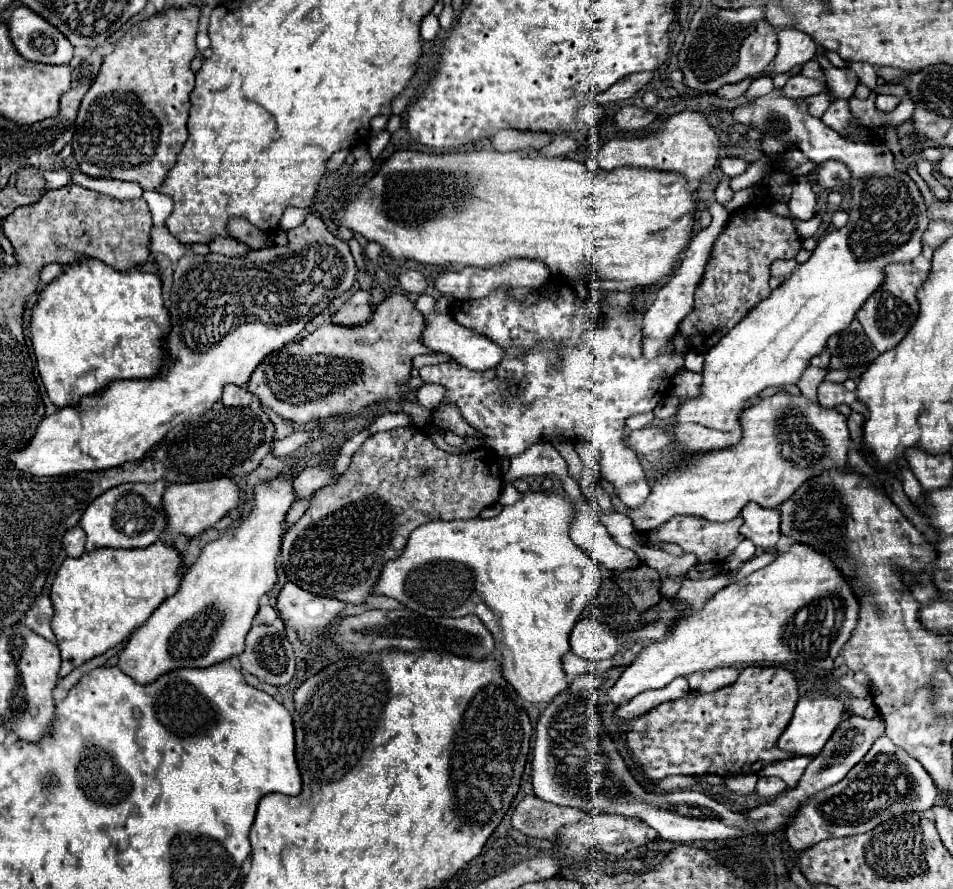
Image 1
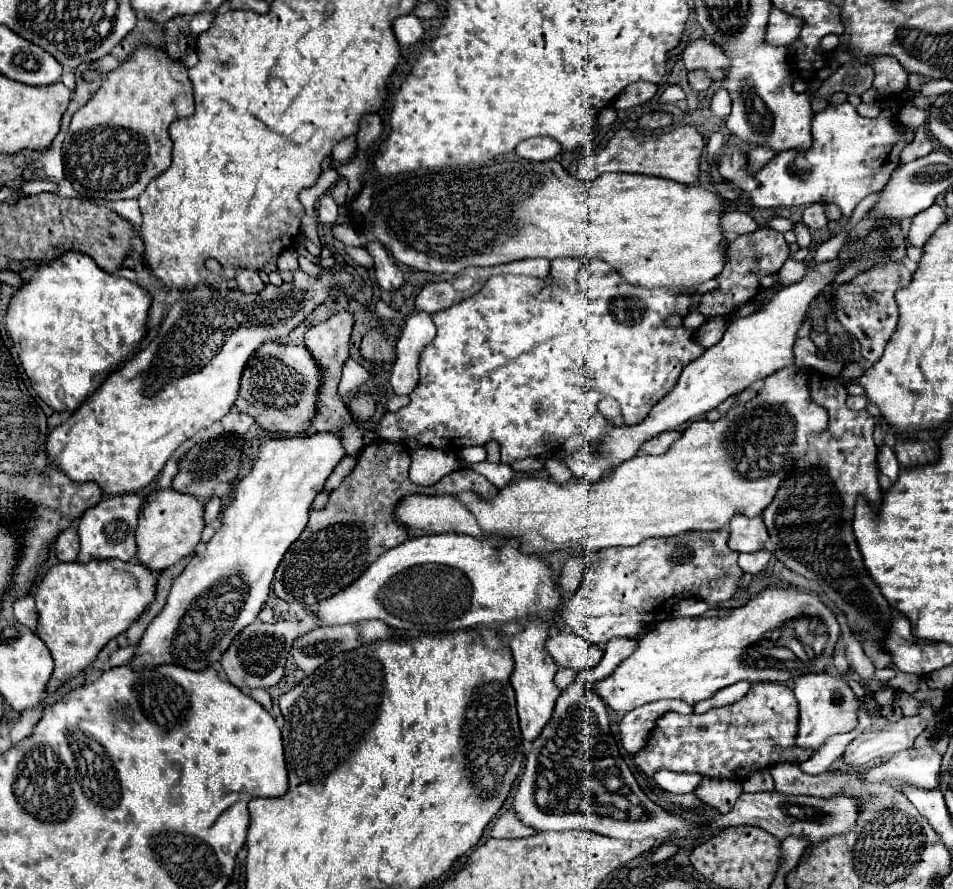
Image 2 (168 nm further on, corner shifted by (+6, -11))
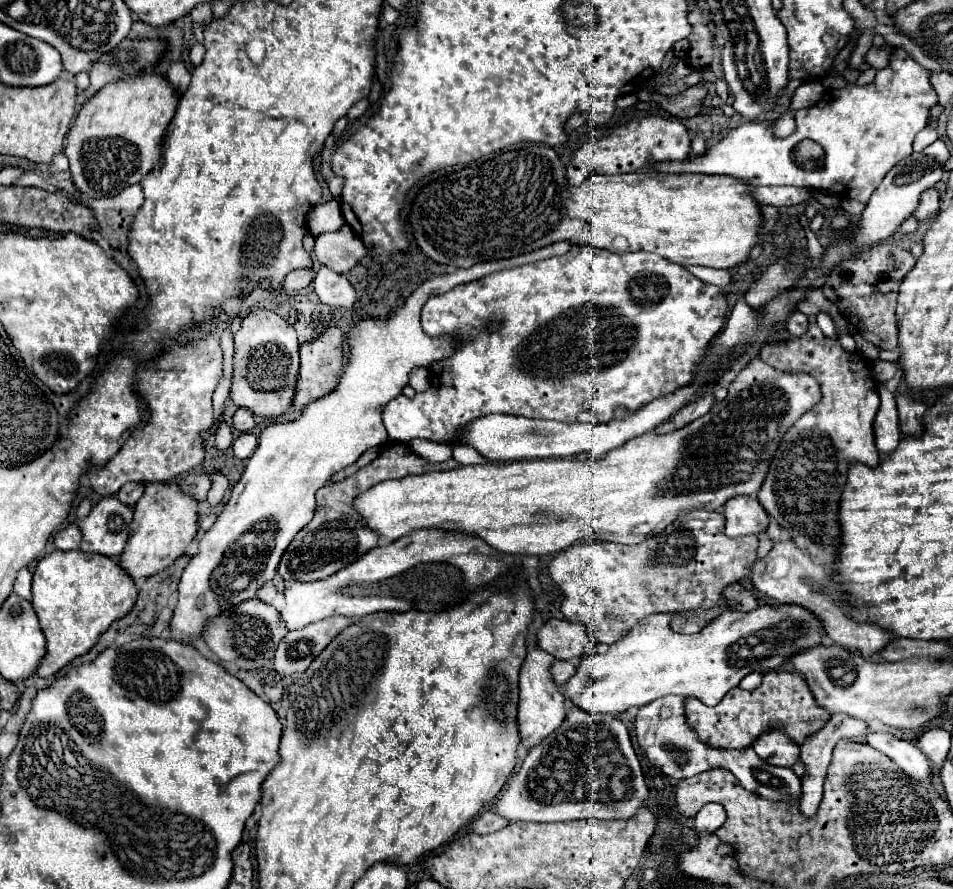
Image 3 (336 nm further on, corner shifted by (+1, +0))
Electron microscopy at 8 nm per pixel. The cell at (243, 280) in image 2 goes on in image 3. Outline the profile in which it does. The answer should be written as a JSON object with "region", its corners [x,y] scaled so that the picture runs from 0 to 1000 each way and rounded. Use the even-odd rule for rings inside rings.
{"region":[[[268,349],[253,360],[253,369],[247,373],[247,398],[244,398],[244,434],[242,445],[247,457],[257,457],[274,470],[291,470],[307,459],[312,425],[314,425],[314,391],[310,371],[297,358],[284,349]]]}

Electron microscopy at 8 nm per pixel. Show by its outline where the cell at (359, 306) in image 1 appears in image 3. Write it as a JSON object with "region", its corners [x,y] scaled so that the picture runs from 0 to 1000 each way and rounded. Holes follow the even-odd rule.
{"region":[[[358,362],[345,364],[333,380],[316,387],[316,416],[314,416],[314,436],[310,443],[310,463],[318,463],[324,452],[331,452],[352,439],[360,418],[360,382],[362,373]]]}

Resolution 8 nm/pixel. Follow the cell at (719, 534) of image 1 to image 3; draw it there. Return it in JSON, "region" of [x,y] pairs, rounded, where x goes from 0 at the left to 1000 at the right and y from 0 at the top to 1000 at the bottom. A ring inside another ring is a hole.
{"region":[[[723,576],[721,580],[715,580],[708,589],[702,589],[694,601],[668,612],[668,614],[654,614],[654,612],[645,612],[645,610],[618,610],[618,612],[603,612],[597,614],[595,619],[587,621],[580,625],[578,634],[576,634],[576,646],[578,650],[584,655],[584,659],[591,666],[591,679],[589,679],[589,688],[593,691],[595,697],[599,700],[612,700],[616,704],[616,711],[620,713],[620,718],[626,724],[645,724],[650,720],[654,720],[654,715],[658,715],[658,711],[675,695],[689,690],[707,690],[710,691],[708,697],[704,702],[708,702],[708,711],[731,711],[733,702],[738,702],[738,697],[746,697],[752,691],[757,691],[763,684],[757,684],[759,677],[759,666],[763,664],[763,659],[773,657],[778,650],[788,648],[788,637],[792,634],[792,621],[794,621],[794,603],[775,603],[775,605],[765,605],[761,603],[761,583],[754,576]]]}

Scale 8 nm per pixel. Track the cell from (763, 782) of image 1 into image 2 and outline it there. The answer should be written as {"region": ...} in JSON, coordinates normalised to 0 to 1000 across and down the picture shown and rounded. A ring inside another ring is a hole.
{"region":[[[808,865],[804,867],[793,867],[791,872],[787,872],[781,881],[779,881],[781,890],[812,890],[812,879],[810,879],[810,872],[808,872]]]}

